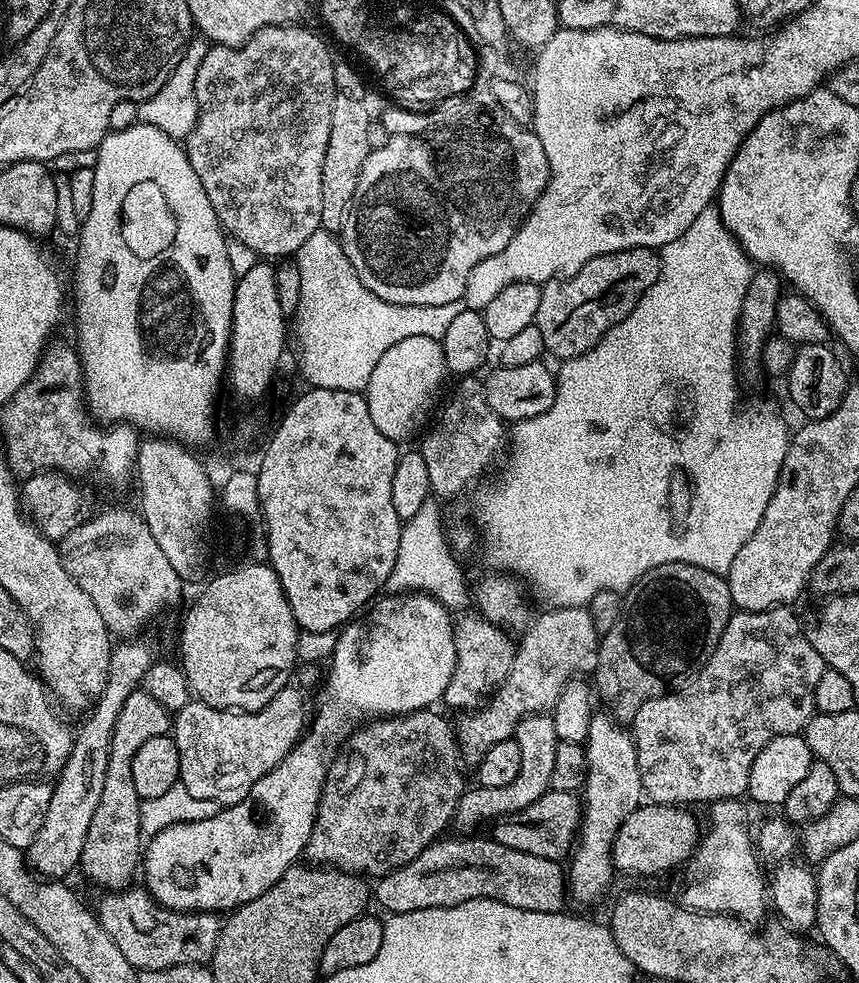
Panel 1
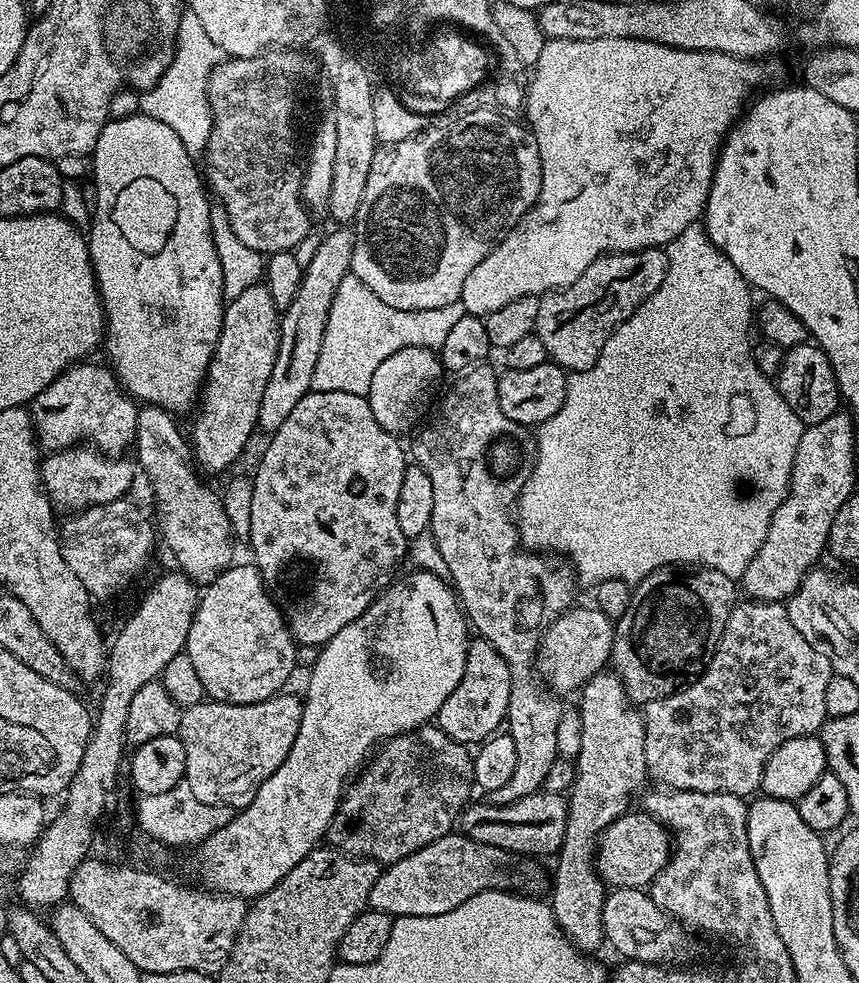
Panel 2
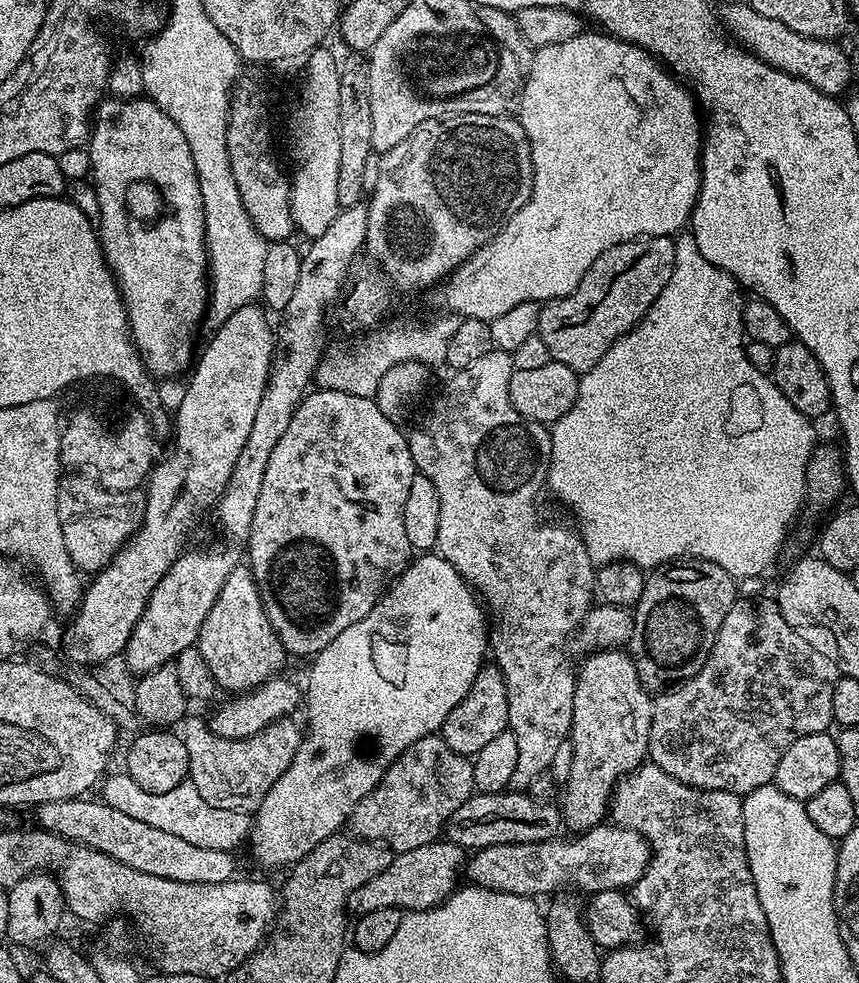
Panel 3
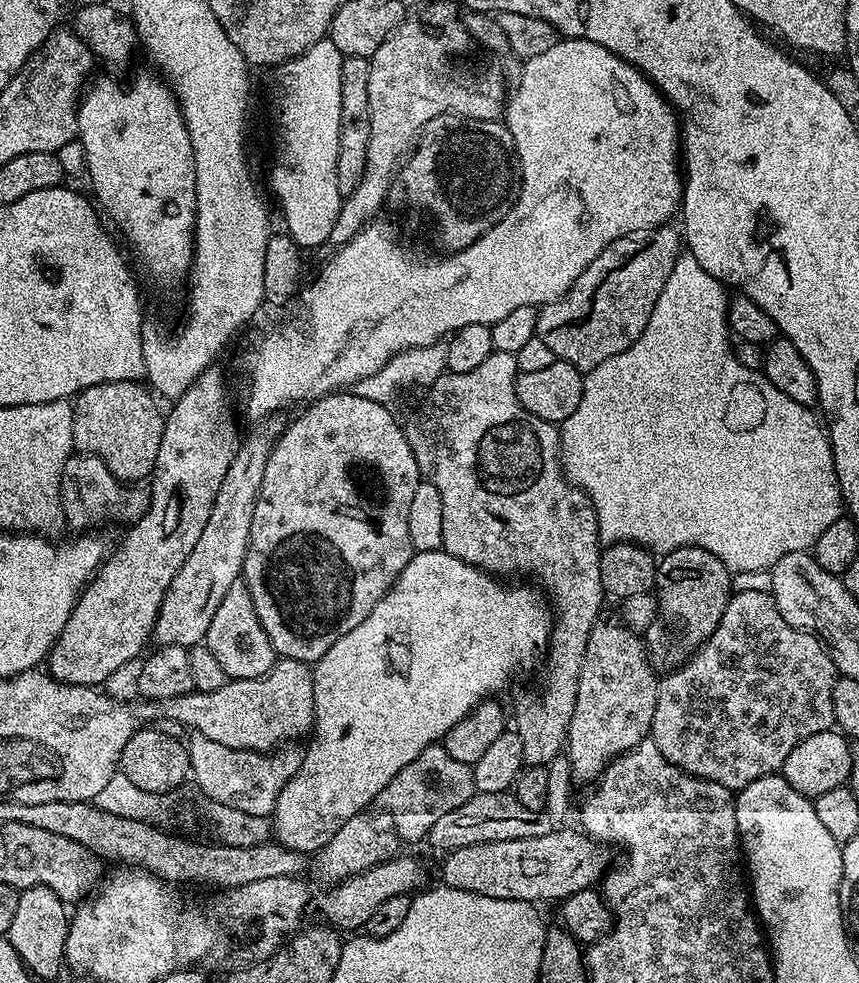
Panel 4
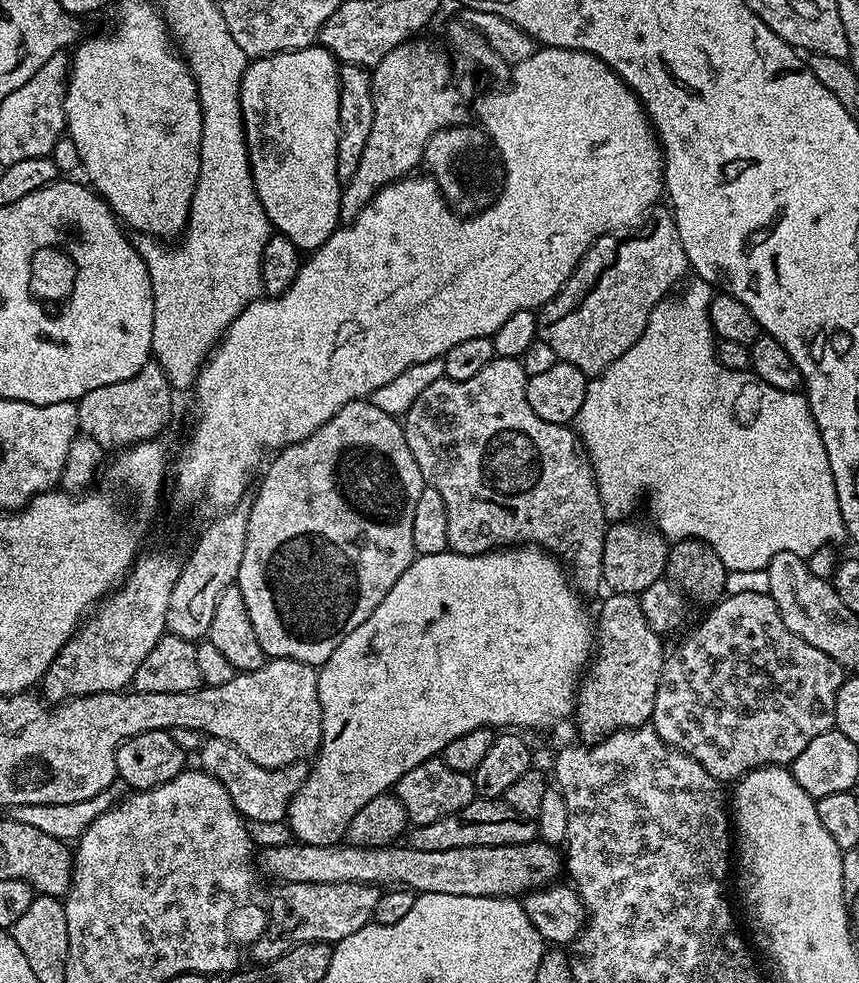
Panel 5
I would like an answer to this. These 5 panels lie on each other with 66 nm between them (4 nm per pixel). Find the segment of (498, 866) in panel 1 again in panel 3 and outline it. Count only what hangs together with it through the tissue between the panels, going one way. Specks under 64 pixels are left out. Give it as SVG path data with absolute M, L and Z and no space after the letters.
M441 838L435 844L418 846L418 850L406 850L393 855L390 866L386 866L382 874L374 874L366 886L358 889L354 897L355 911L357 908L357 913L363 914L370 910L398 908L408 912L421 912L423 908L435 908L456 891L465 868L465 849L447 838Z

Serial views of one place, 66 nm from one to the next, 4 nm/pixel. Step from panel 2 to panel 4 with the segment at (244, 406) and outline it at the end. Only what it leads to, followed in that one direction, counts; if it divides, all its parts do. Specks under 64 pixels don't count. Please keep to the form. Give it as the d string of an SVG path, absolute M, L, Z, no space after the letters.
M216 366L206 369L192 383L190 390L175 397L173 404L176 405L167 409L162 442L158 446L158 458L150 477L146 514L142 514L142 518L125 531L129 532L121 538L120 545L113 554L111 551L96 575L89 580L70 618L66 618L62 634L58 634L54 646L48 651L46 671L58 682L103 685L103 680L110 679L119 668L126 667L140 651L145 651L144 643L153 639L162 598L170 582L174 582L174 574L182 570L182 562L190 558L190 550L194 550L206 522L210 522L210 510L214 510L214 498L218 498L222 478L226 478L226 470L230 470L230 462L234 462L242 443L242 432L236 429L236 416L232 413L232 400L228 397L228 384L218 369Z

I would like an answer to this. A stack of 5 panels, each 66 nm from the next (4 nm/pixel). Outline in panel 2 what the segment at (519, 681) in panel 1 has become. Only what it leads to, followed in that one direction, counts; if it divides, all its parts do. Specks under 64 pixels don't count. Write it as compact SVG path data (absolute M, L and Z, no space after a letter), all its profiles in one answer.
M573 606L544 629L544 639L540 642L538 668L545 672L552 681L551 687L557 693L575 693L583 688L585 682L605 671L612 658L616 625L613 617L595 606L579 608Z

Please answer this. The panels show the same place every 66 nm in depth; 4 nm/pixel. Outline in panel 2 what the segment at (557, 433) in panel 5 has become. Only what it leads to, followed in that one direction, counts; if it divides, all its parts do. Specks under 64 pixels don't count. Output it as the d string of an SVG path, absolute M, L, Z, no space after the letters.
M481 362L453 379L456 381L445 394L440 409L431 413L432 421L430 416L427 423L415 433L416 445L410 448L410 452L416 455L413 456L414 462L426 470L430 483L434 485L434 514L430 535L438 554L442 554L447 579L460 597L460 607L475 635L490 642L490 646L494 646L494 650L498 650L498 654L502 654L510 666L512 689L506 732L514 738L518 759L514 775L506 781L506 786L490 793L491 803L509 804L541 791L546 774L550 774L550 766L554 766L558 759L558 722L566 708L560 705L561 697L551 687L543 688L536 681L534 665L538 660L540 642L544 639L544 629L573 607L572 591L578 588L578 581L572 566L559 555L541 554L521 545L514 509L524 483L532 476L532 465L536 463L536 438L531 427L514 422L502 414L498 404L498 376L488 366Z

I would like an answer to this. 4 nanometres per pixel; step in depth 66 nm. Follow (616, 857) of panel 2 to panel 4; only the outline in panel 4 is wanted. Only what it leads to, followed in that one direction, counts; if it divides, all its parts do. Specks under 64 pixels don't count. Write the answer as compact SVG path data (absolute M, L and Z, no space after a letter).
M560 826L542 834L538 838L514 838L510 842L478 842L474 846L462 846L443 857L440 876L443 887L466 890L482 894L486 898L506 898L507 900L556 900L562 902L567 896L599 885L602 877L609 871L608 856L603 852L601 841L575 827Z

